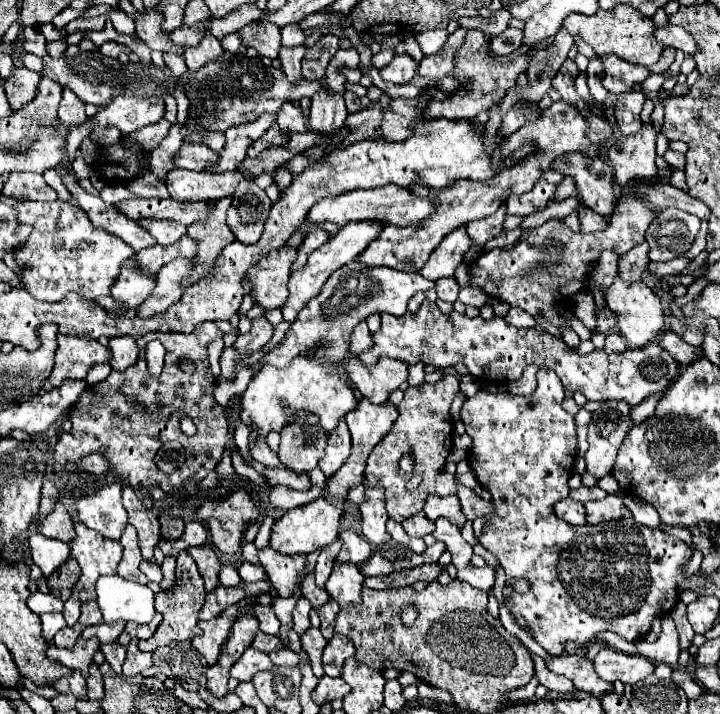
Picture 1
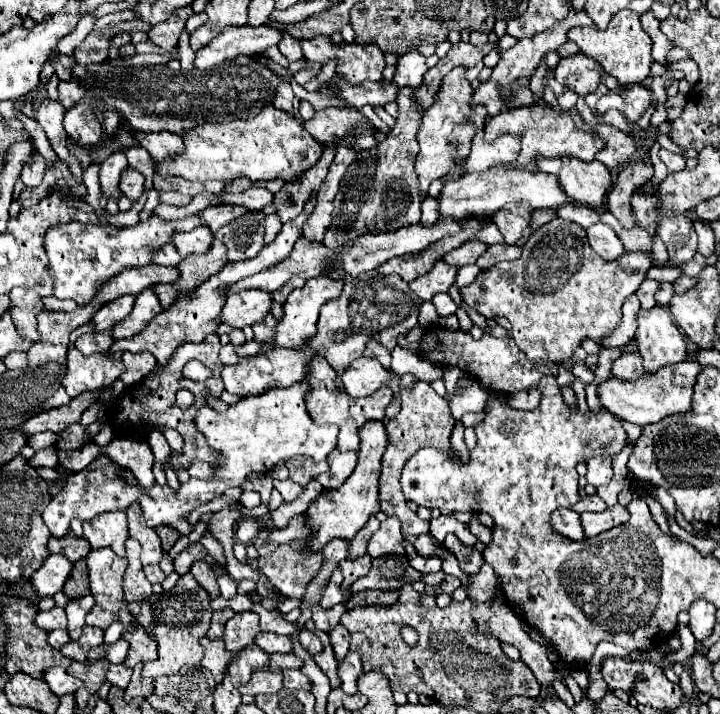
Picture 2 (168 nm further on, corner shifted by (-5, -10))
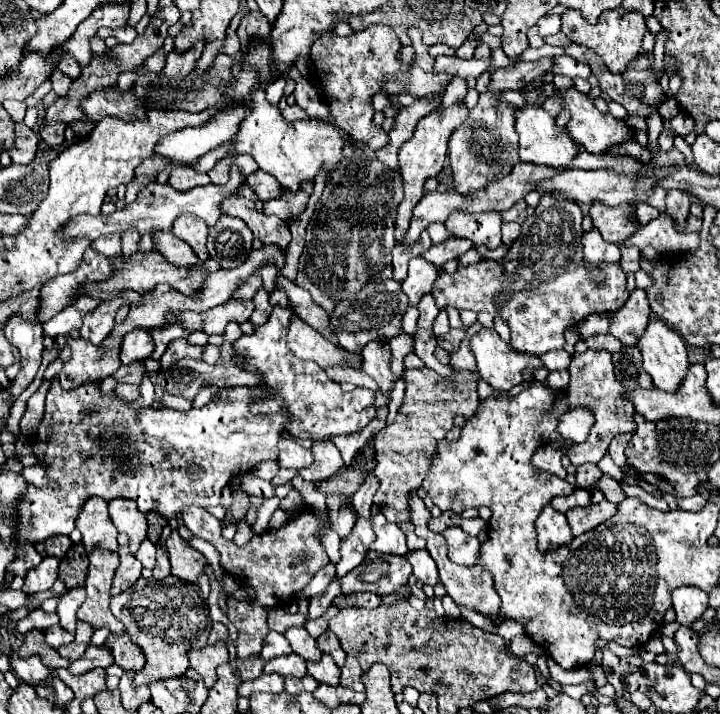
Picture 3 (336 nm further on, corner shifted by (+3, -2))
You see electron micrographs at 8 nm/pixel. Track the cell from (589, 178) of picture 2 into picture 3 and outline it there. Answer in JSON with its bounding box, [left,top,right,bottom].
[516,105,576,165]

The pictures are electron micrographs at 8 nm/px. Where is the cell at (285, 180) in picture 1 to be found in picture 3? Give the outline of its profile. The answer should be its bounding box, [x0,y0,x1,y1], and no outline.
[262,183,312,223]

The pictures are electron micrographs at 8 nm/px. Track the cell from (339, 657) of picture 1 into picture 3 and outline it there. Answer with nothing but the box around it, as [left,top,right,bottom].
[340,657,364,691]

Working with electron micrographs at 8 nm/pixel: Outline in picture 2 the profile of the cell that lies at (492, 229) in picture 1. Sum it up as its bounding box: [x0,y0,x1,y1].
[444,241,488,267]

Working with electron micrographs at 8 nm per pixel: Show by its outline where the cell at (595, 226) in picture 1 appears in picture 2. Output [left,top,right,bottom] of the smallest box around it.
[586,223,624,259]

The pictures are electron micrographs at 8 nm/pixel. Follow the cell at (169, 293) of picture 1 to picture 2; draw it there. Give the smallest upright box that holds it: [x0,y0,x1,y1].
[112,287,162,339]

